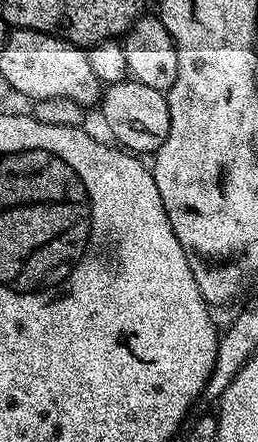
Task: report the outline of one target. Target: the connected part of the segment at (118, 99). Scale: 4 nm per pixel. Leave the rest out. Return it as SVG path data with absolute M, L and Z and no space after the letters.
M129 79L107 86L103 90L99 109L104 116L105 127L112 132L111 140L133 154L155 155L162 143L166 143L166 135L170 135L170 107L167 96L162 91L154 91L154 87L146 87L146 83Z

